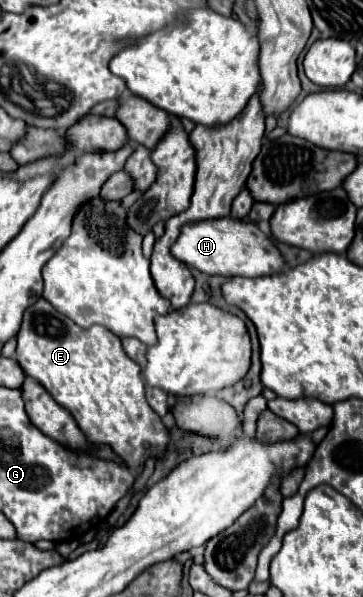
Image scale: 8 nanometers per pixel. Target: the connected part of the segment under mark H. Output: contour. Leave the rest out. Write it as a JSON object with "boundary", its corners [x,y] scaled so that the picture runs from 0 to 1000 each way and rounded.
{"boundary":[[[595,365],[556,369],[534,375],[512,375],[501,382],[501,395],[474,412],[479,432],[540,449],[562,459],[606,459],[606,462],[727,462],[782,456],[782,432],[760,409],[727,392],[700,372],[639,369],[639,365]]]}

